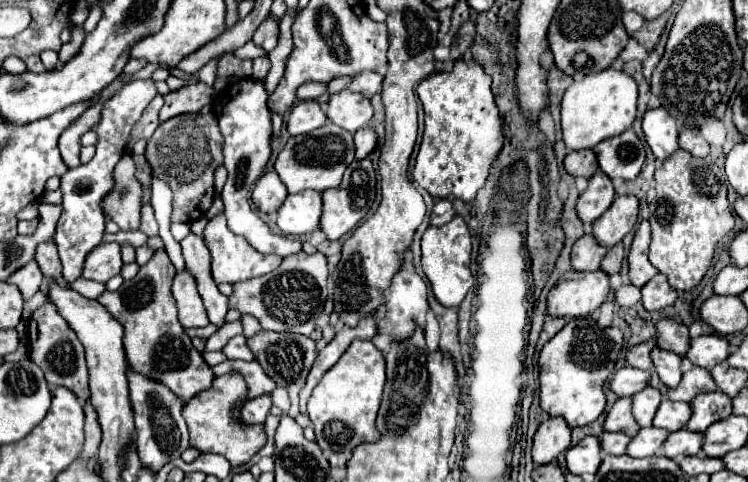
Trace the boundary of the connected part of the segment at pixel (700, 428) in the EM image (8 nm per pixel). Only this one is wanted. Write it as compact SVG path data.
M719 390L695 396L689 406L691 418L685 428L691 432L705 432L713 422L723 420L731 414L731 398Z

